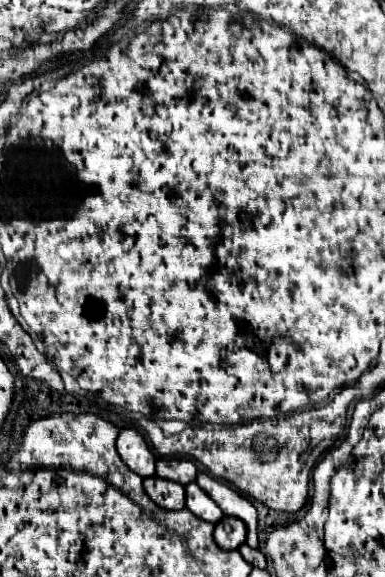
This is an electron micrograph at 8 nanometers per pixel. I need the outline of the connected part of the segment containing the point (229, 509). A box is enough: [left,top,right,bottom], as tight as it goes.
[197,472,257,548]

